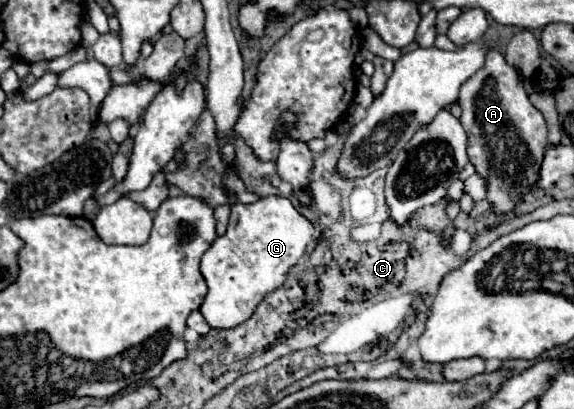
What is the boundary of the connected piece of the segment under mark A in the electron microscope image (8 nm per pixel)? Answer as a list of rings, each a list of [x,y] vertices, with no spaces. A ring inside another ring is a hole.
[[[497,50],[487,52],[485,66],[475,72],[471,80],[463,82],[459,106],[463,108],[461,124],[467,132],[469,160],[489,184],[487,200],[495,212],[509,212],[537,180],[543,148],[547,144],[543,114],[529,102],[517,70],[511,68]]]

